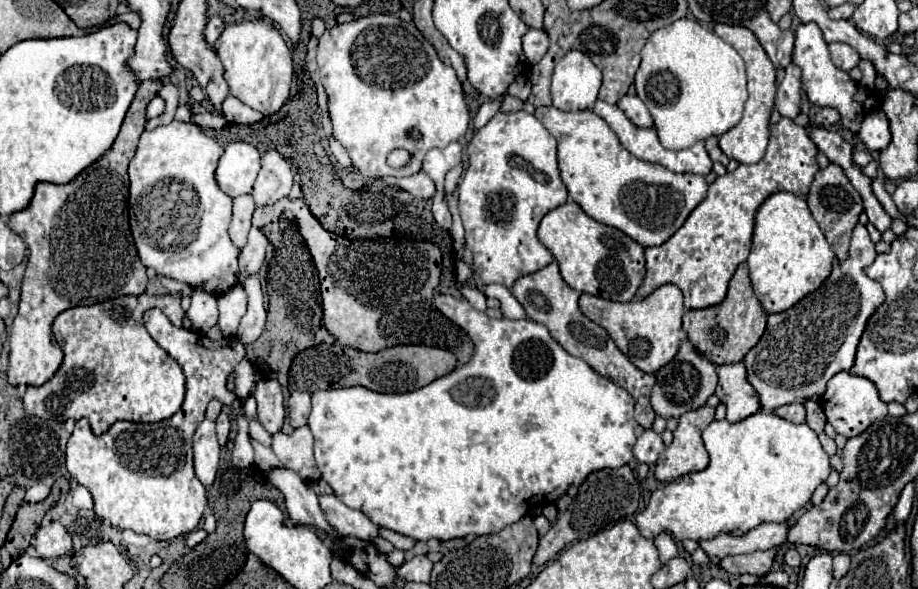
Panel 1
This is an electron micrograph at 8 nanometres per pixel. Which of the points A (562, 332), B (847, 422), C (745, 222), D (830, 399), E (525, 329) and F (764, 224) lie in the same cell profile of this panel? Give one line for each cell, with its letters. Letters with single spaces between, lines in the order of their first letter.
A
B D
C
E
F

